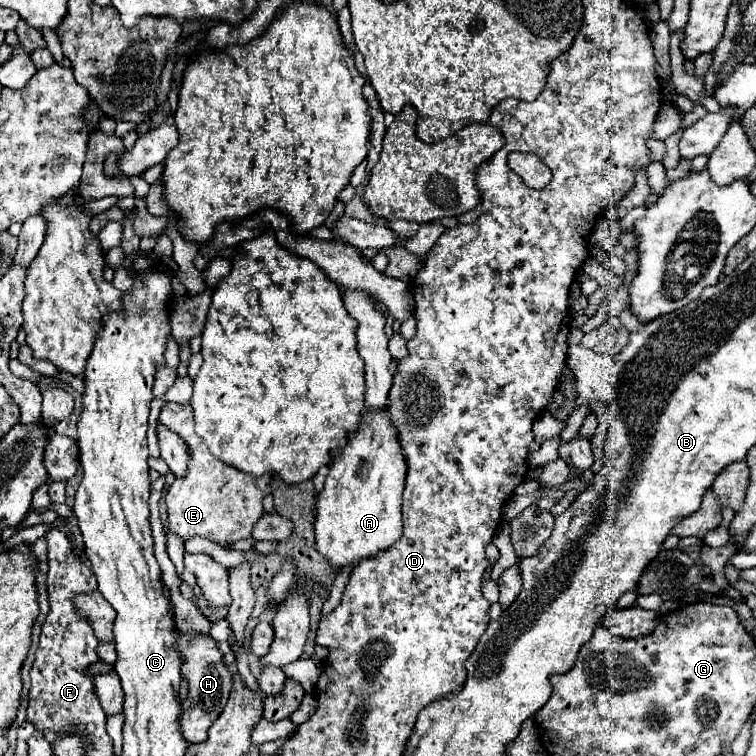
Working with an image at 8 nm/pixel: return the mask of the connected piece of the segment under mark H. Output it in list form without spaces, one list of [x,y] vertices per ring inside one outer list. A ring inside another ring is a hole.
[[[178,631],[178,651],[182,653],[182,675],[188,681],[188,699],[182,705],[180,729],[186,741],[202,743],[206,741],[208,727],[218,719],[220,705],[226,705],[232,689],[232,673],[224,665],[224,653],[218,649],[218,643],[204,633],[184,633]]]

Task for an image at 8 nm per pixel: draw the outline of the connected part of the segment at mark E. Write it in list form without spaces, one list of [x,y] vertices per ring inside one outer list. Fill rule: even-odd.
[[[166,403],[158,419],[168,429],[178,433],[190,449],[186,477],[176,477],[164,497],[170,515],[170,531],[180,535],[182,541],[188,541],[192,537],[206,537],[218,545],[234,545],[240,539],[248,539],[254,523],[264,513],[262,499],[270,493],[272,475],[264,473],[260,477],[254,477],[216,459],[194,431],[194,417],[190,405]]]

